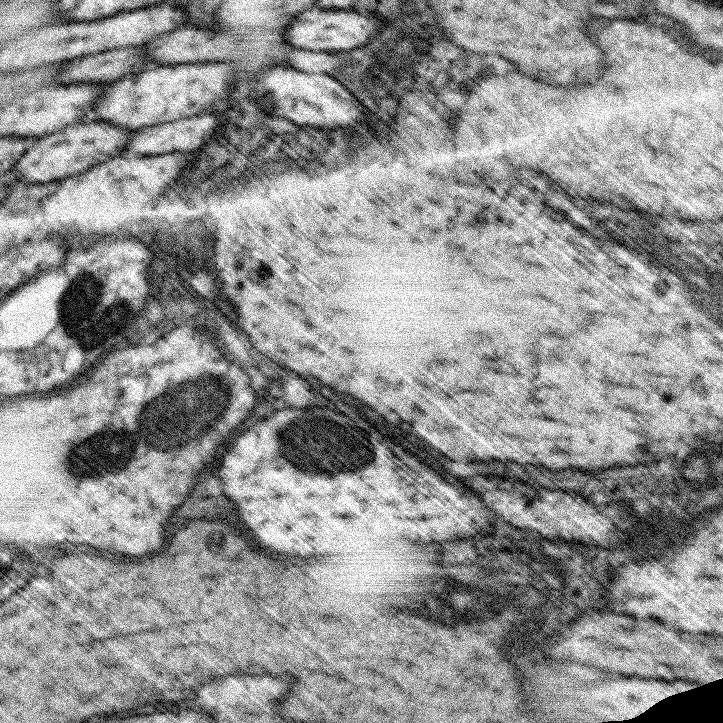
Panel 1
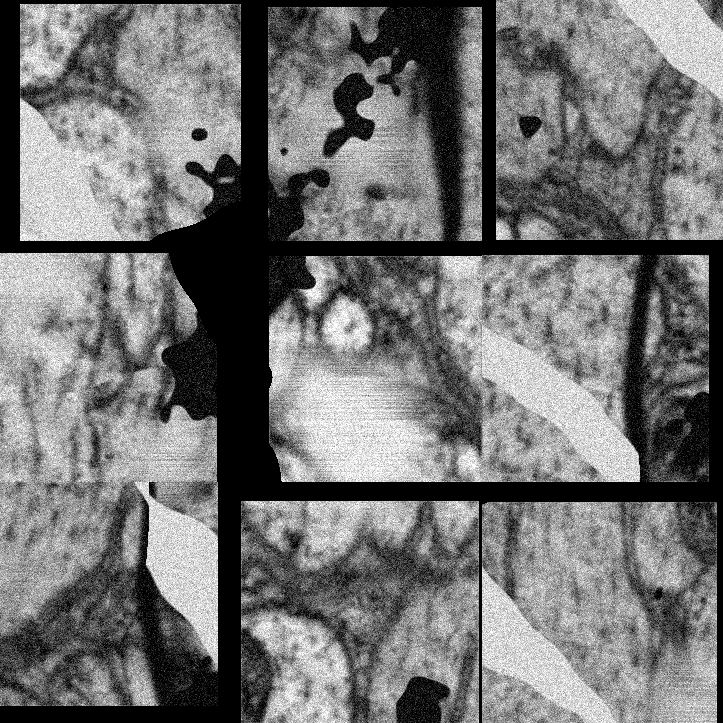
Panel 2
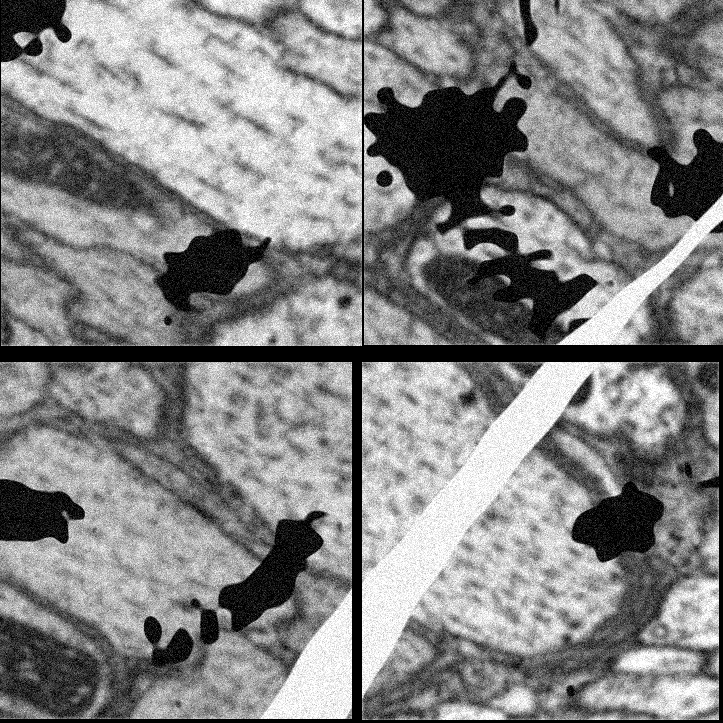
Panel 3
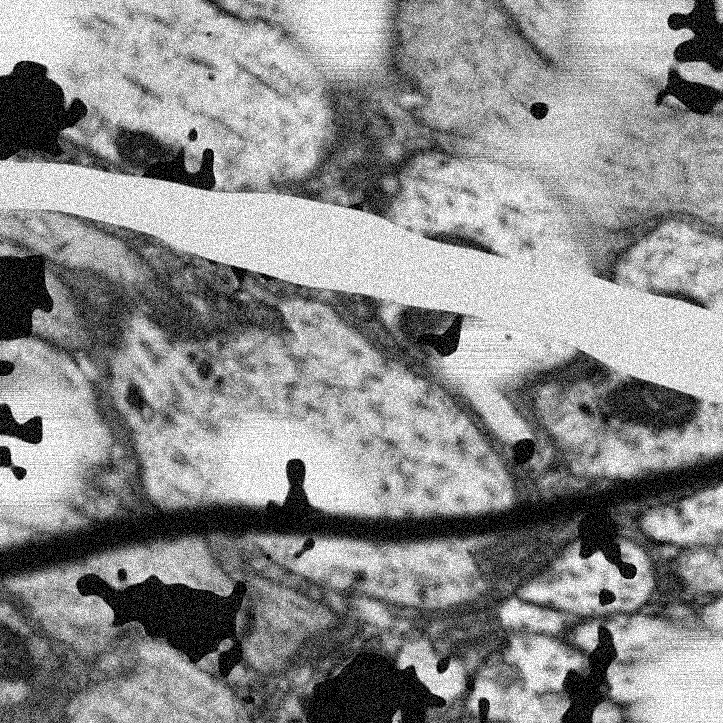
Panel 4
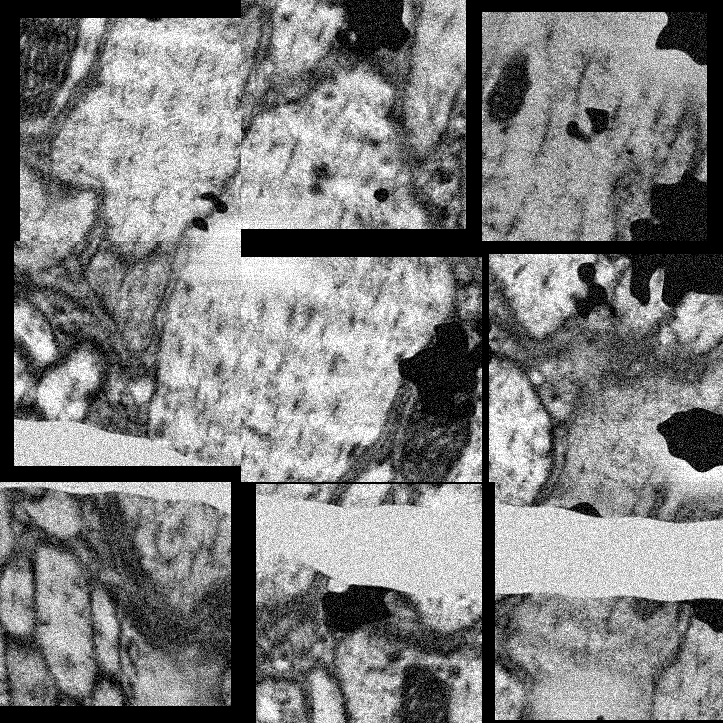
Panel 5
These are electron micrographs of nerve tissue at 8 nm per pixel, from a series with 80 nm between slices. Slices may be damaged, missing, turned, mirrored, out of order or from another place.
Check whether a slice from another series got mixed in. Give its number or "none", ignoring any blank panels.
none

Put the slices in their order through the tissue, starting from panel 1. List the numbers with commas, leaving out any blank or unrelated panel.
1, 4, 5, 2, 3

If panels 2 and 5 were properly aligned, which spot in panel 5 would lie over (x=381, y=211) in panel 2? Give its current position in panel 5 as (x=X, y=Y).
(x=328, y=156)

